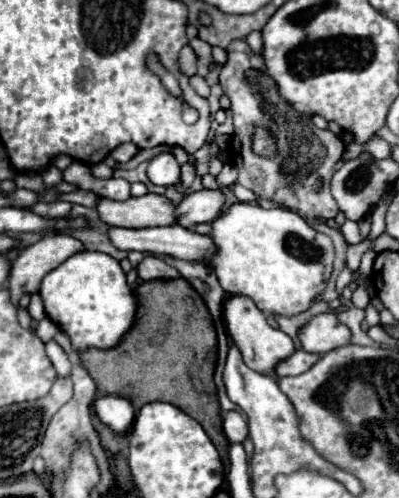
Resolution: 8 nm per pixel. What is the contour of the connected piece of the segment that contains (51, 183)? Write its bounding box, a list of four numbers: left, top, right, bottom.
[41,165,63,187]

